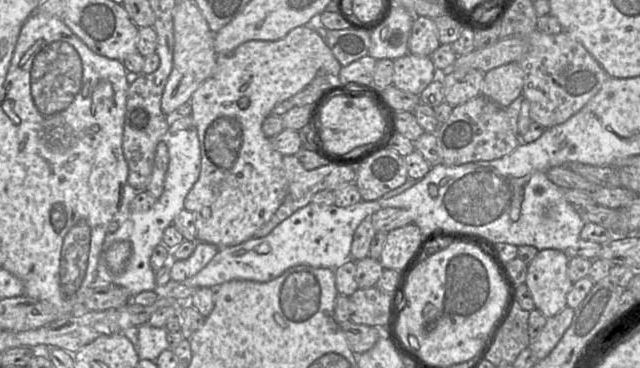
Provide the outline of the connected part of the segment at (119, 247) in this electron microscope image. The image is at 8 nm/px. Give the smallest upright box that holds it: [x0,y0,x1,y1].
[91,128,201,297]

